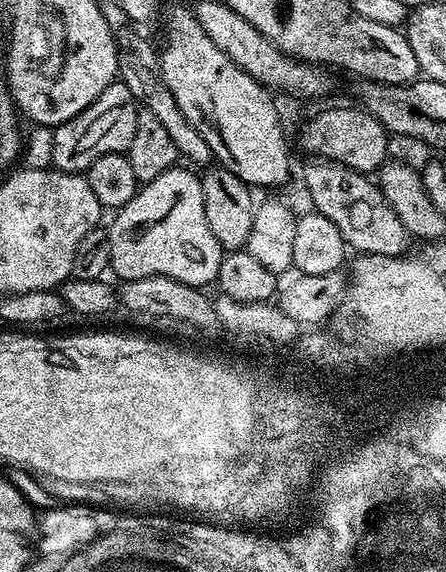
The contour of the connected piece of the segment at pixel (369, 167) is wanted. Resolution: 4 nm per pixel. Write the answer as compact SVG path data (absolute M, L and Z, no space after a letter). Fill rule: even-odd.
M329 108L319 113L314 120L306 122L301 144L314 157L337 160L356 172L373 174L386 163L389 136L370 112L357 108Z

